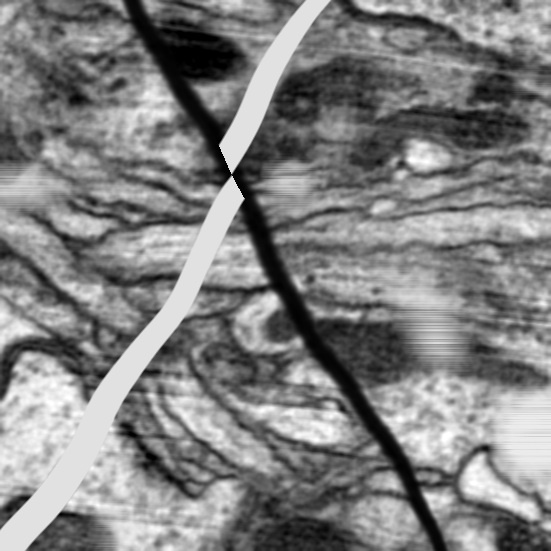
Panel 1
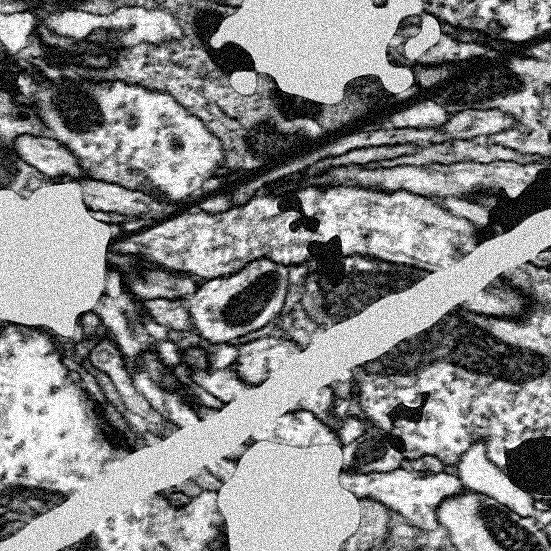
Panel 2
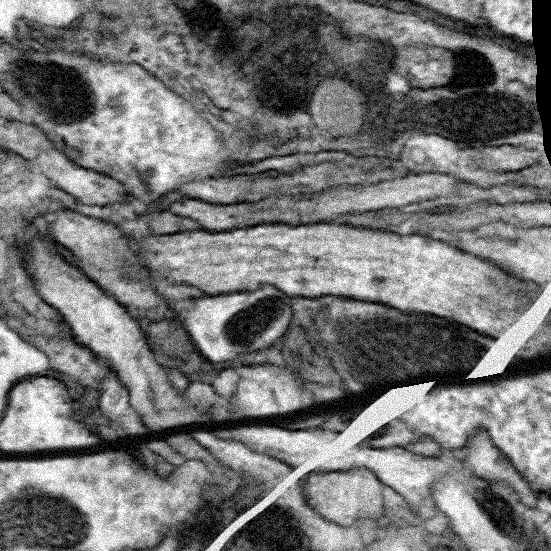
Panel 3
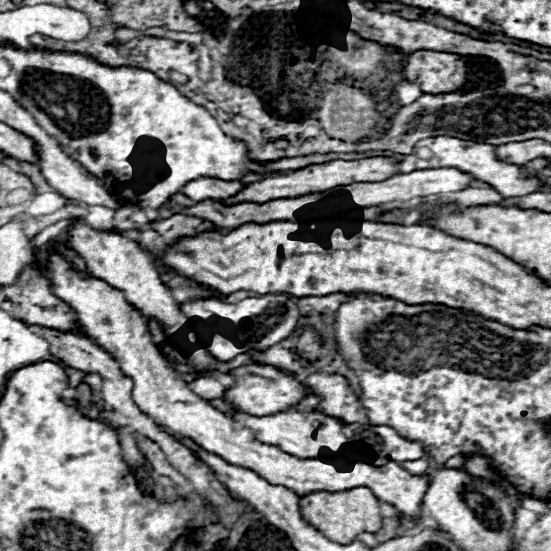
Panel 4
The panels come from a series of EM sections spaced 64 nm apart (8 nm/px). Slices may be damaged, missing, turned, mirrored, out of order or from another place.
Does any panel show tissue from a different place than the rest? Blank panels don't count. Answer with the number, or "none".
none

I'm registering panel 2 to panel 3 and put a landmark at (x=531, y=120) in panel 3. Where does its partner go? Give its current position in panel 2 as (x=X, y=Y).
(x=522, y=85)

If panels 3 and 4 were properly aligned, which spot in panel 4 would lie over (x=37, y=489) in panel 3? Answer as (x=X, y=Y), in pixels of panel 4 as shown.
(x=46, y=510)

